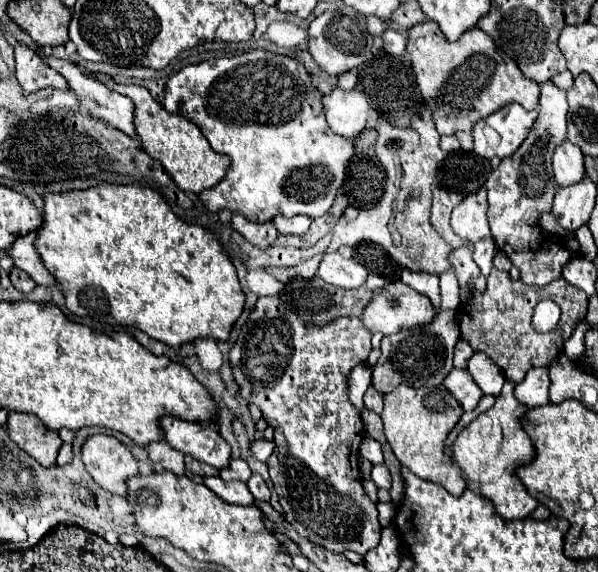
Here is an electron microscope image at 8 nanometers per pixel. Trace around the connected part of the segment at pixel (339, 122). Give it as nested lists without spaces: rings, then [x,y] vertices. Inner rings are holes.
[[[334,88],[328,96],[324,96],[324,110],[328,126],[348,138],[356,138],[368,120],[370,102],[360,90],[342,90]]]

